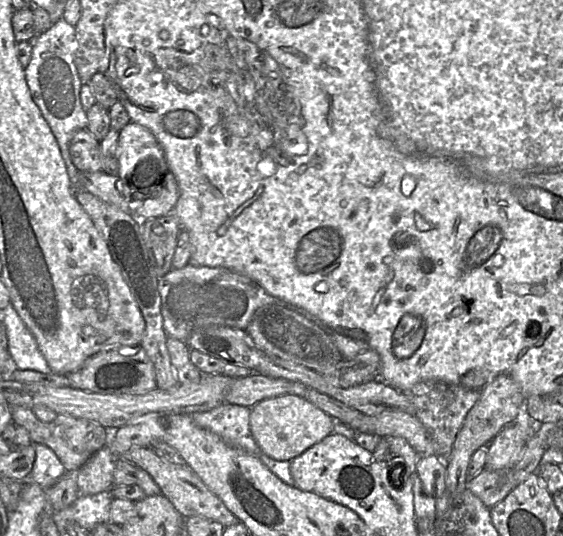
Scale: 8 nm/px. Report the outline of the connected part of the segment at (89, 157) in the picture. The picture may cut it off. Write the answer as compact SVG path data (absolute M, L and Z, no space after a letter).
M88 129L74 134L69 151L73 164L80 172L102 171L101 143Z

